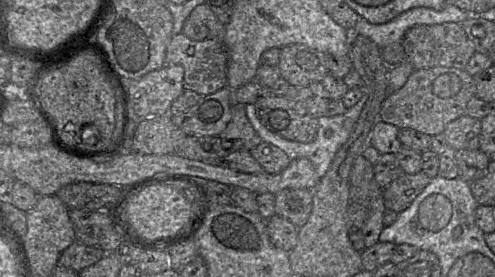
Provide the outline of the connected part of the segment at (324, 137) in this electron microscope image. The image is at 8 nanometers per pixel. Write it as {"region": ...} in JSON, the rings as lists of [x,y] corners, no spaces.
{"region":[[[364,93],[362,98],[353,107],[348,108],[345,113],[336,116],[323,115],[319,117],[319,129],[317,132],[316,139],[310,143],[301,143],[297,141],[286,140],[269,131],[258,119],[254,104],[246,104],[245,111],[248,120],[250,121],[251,125],[253,126],[257,134],[260,136],[262,141],[269,142],[274,146],[280,148],[288,155],[291,160],[297,158],[307,158],[314,166],[317,175],[322,178],[329,170],[331,163],[338,150],[342,147],[342,145],[348,140],[349,136],[351,135],[366,102],[367,95]]]}

